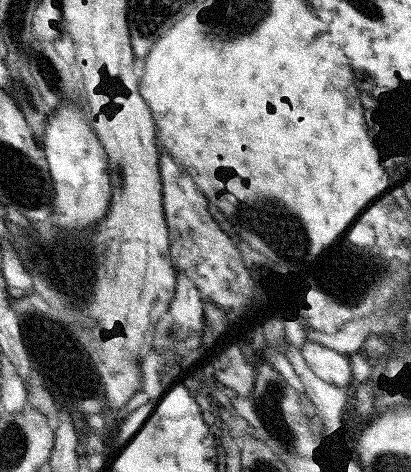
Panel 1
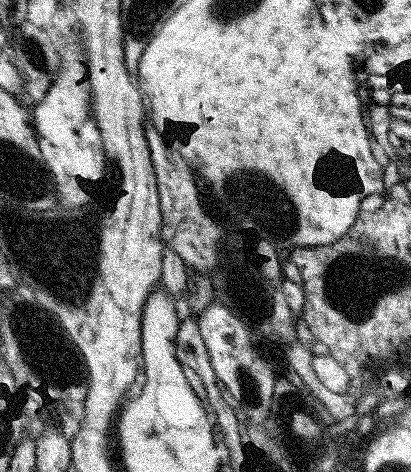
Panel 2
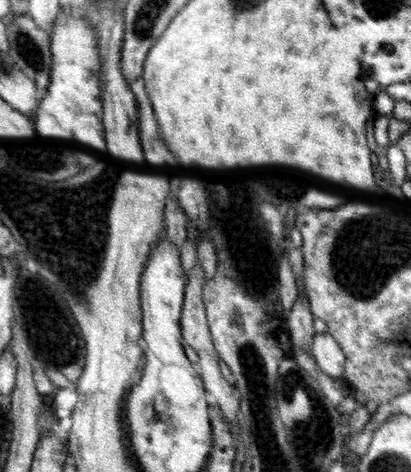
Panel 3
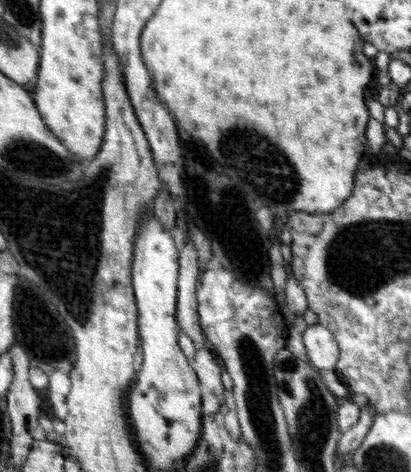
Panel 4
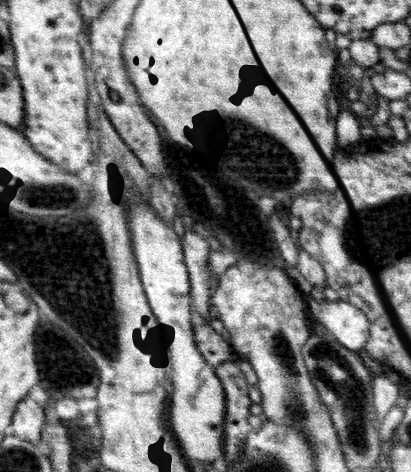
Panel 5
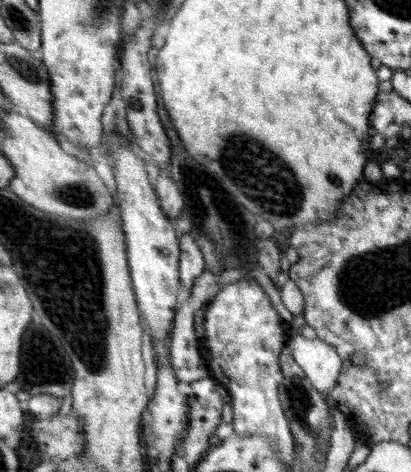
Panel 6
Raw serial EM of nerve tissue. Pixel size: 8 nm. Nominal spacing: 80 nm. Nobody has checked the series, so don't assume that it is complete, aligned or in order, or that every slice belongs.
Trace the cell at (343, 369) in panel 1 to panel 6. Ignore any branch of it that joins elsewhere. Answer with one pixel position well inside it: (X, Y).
(321, 364)

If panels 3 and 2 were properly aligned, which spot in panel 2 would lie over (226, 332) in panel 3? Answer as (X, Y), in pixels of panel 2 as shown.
(224, 351)

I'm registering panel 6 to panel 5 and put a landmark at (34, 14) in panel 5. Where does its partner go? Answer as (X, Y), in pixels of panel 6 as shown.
(66, 11)

